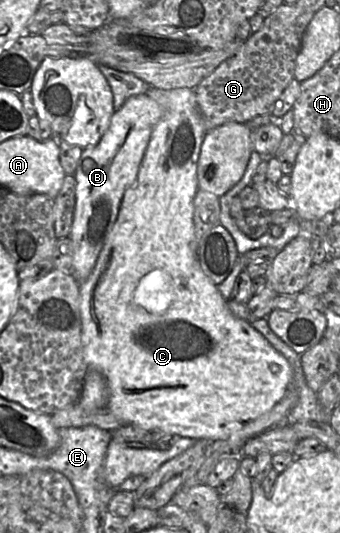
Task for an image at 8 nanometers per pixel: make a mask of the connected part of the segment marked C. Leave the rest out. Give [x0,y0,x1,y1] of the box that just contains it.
[80,88,298,443]

